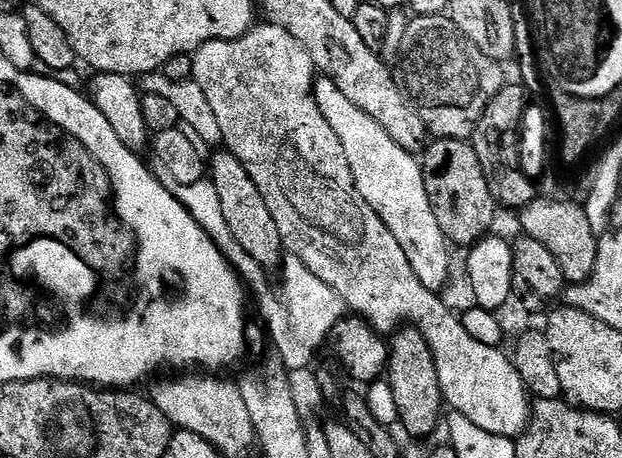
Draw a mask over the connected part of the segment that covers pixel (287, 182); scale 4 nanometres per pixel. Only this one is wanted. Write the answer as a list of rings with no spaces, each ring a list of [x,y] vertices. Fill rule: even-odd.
[[[256,24],[252,26],[248,34],[242,34],[239,38],[234,38],[228,42],[225,40],[207,42],[194,51],[191,59],[191,78],[199,85],[201,92],[205,92],[205,96],[209,99],[209,105],[213,107],[213,116],[217,116],[217,124],[221,124],[222,145],[233,156],[237,156],[237,160],[241,160],[241,164],[245,164],[245,172],[249,172],[249,176],[253,176],[253,184],[257,184],[257,192],[261,192],[274,222],[277,223],[277,232],[281,232],[284,251],[287,254],[297,256],[297,260],[301,260],[301,264],[305,264],[305,268],[309,268],[309,272],[313,272],[313,276],[321,276],[321,280],[325,280],[325,284],[329,284],[329,288],[333,288],[333,292],[337,292],[337,296],[341,296],[341,300],[347,305],[348,311],[352,315],[366,318],[378,334],[394,335],[395,331],[404,324],[418,328],[421,336],[425,338],[433,352],[433,360],[437,364],[437,380],[441,380],[444,403],[454,413],[469,416],[469,420],[473,420],[473,424],[477,424],[477,428],[485,428],[485,432],[499,434],[502,438],[518,439],[531,420],[533,402],[528,395],[527,386],[517,372],[514,361],[508,355],[506,358],[500,347],[490,347],[488,344],[481,344],[480,341],[473,340],[465,330],[462,317],[458,313],[455,315],[439,299],[440,295],[436,291],[425,288],[425,284],[421,284],[421,280],[417,280],[417,272],[413,272],[409,260],[405,257],[405,251],[401,249],[401,244],[397,244],[393,232],[389,232],[389,228],[385,228],[381,216],[377,216],[377,212],[373,212],[373,208],[369,208],[369,204],[365,204],[365,196],[361,196],[361,192],[357,192],[357,184],[353,180],[353,171],[349,169],[349,160],[345,160],[345,148],[341,148],[341,140],[337,140],[333,128],[329,128],[329,120],[325,120],[325,116],[321,116],[321,108],[317,108],[317,100],[315,99],[316,77],[315,62],[309,56],[309,52],[303,47],[301,40],[289,36],[289,32],[284,26]]]

